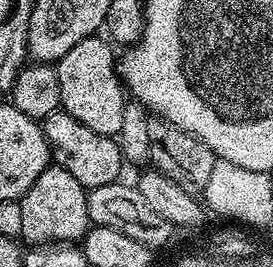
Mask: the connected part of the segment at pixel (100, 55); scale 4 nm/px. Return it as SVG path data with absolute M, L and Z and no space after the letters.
M96 35L81 39L81 43L55 65L57 83L61 85L61 109L73 115L77 123L85 123L85 127L97 131L97 135L118 138L128 98L125 86L119 80L116 50L110 40L102 41L101 38Z

